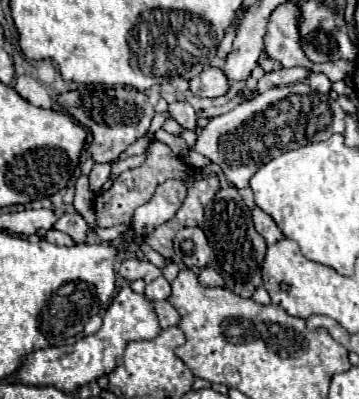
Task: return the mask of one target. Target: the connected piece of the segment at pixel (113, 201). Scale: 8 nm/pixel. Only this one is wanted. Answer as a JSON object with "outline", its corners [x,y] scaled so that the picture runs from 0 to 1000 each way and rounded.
{"outline":[[[423,353],[418,368],[412,368],[412,383],[407,383],[407,404],[379,419],[379,424],[362,424],[362,429],[345,429],[301,479],[279,484],[267,494],[267,554],[279,569],[318,569],[318,564],[334,564],[334,559],[351,559],[351,519],[384,519],[384,514],[401,514],[429,474],[457,459],[462,449],[507,449],[518,439],[518,414],[490,393],[479,388],[474,368],[451,353]]]}

